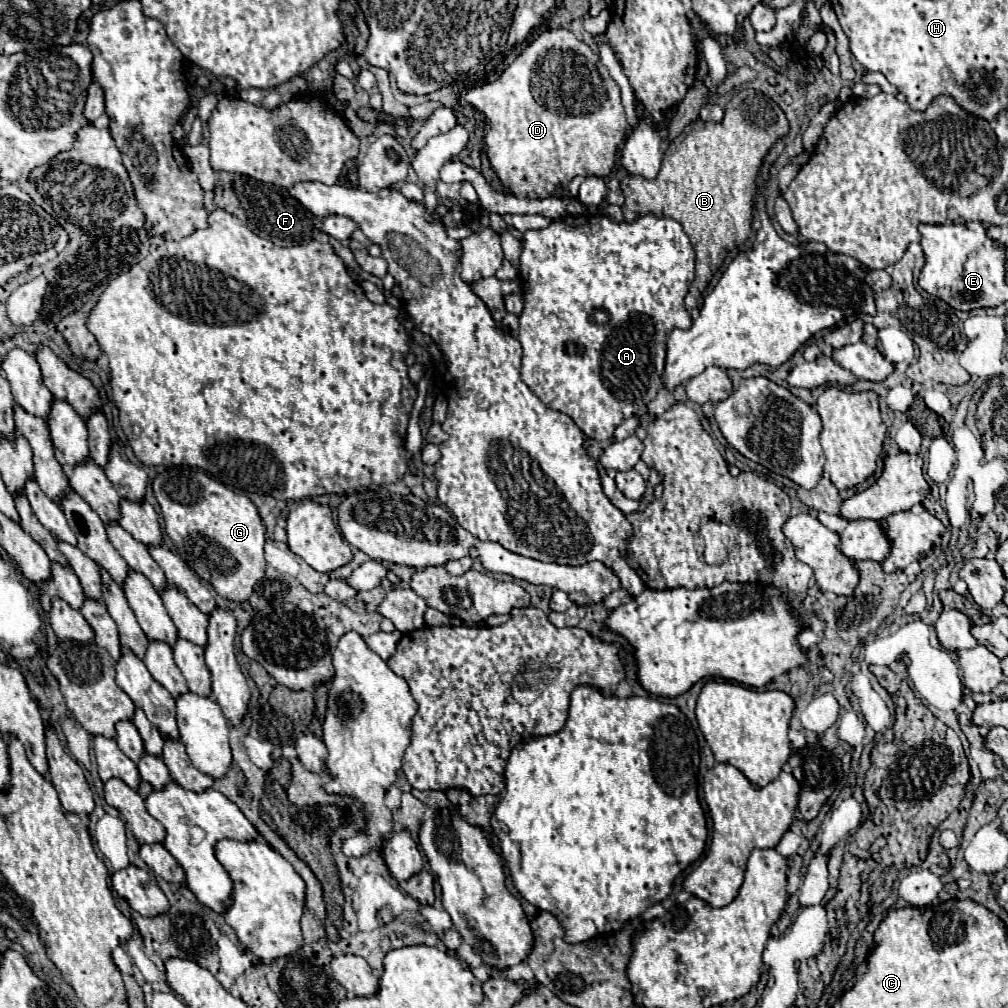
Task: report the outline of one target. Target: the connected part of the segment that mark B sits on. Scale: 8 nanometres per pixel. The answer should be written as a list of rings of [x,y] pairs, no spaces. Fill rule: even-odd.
[[[752,88],[736,92],[726,104],[720,124],[694,122],[684,134],[670,142],[664,152],[662,168],[654,180],[626,176],[620,182],[624,194],[624,220],[634,222],[634,214],[672,216],[678,220],[696,250],[696,280],[692,284],[704,292],[728,252],[744,244],[750,236],[758,170],[768,150],[784,138],[788,130],[788,118],[774,100]]]

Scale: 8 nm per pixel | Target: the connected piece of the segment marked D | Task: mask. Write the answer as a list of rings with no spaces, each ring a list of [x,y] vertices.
[[[556,28],[556,30],[546,30],[542,32],[494,82],[486,82],[486,84],[480,84],[480,86],[474,86],[466,92],[466,100],[476,108],[480,110],[488,124],[490,124],[490,130],[486,134],[486,146],[488,146],[488,160],[490,160],[490,166],[492,170],[496,172],[496,176],[500,178],[500,182],[504,186],[508,186],[512,190],[512,194],[516,198],[548,198],[548,196],[554,196],[554,190],[556,188],[566,188],[570,184],[572,178],[576,176],[608,176],[612,166],[615,165],[619,148],[626,140],[626,132],[628,132],[628,122],[626,122],[626,114],[624,114],[624,106],[620,102],[620,88],[618,84],[610,78],[606,66],[598,60],[598,54],[594,54],[594,50],[590,46],[586,46],[582,40],[578,40],[570,30],[566,28]]]

